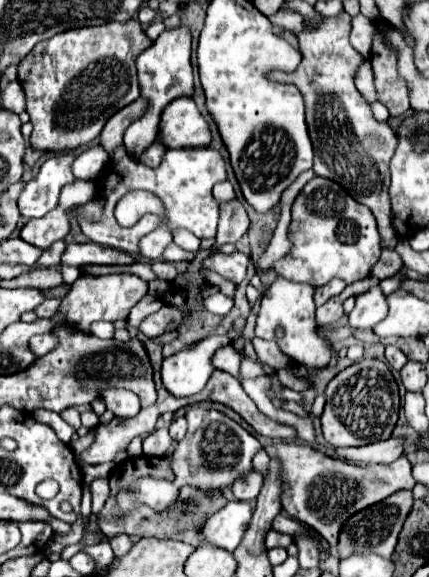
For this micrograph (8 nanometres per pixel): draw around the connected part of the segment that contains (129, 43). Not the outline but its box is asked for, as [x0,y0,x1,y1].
[17,19,151,153]

